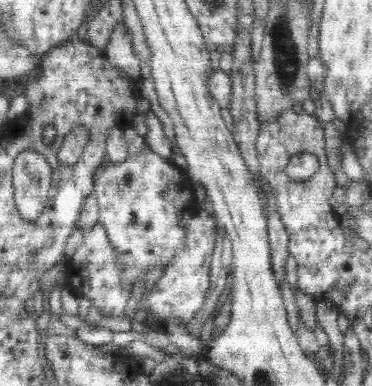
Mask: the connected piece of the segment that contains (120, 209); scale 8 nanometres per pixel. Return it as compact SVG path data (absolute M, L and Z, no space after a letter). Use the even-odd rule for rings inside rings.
M148 147L135 157L119 163L105 163L96 171L93 196L99 205L99 224L104 226L108 241L116 254L117 266L121 267L120 283L124 289L133 293L133 297L141 292L136 290L136 284L142 279L145 282L146 274L157 269L162 269L163 272L168 270L176 256L186 250L188 224L202 211L193 184L186 171L176 168L171 160L152 153Z

